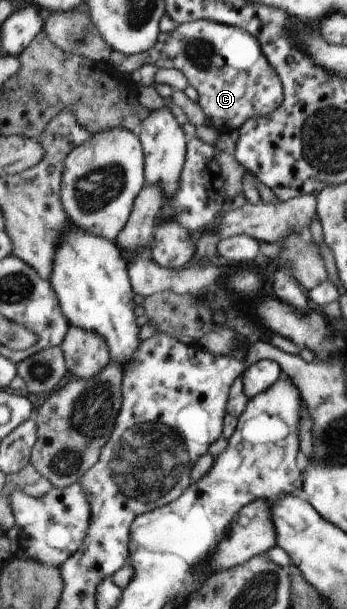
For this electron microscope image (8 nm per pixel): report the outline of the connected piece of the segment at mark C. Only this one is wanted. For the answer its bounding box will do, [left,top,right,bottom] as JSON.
[107,19,284,130]

